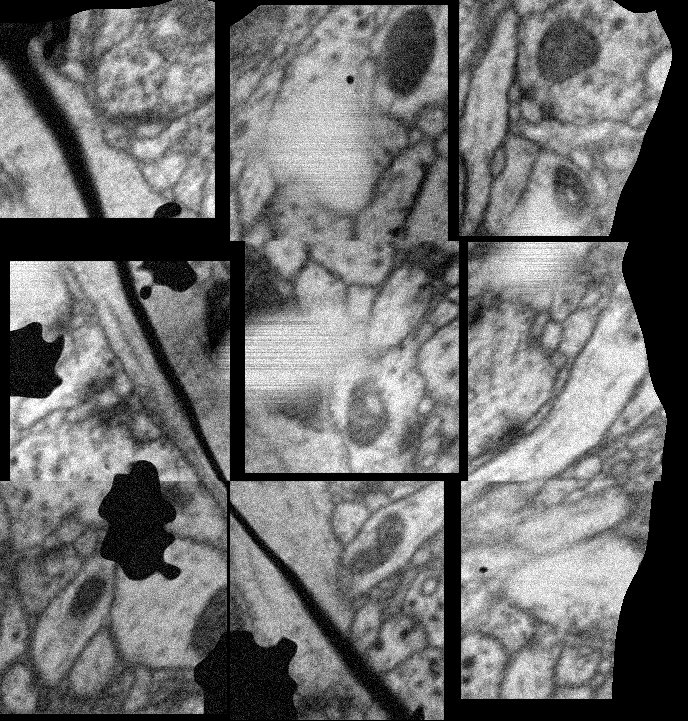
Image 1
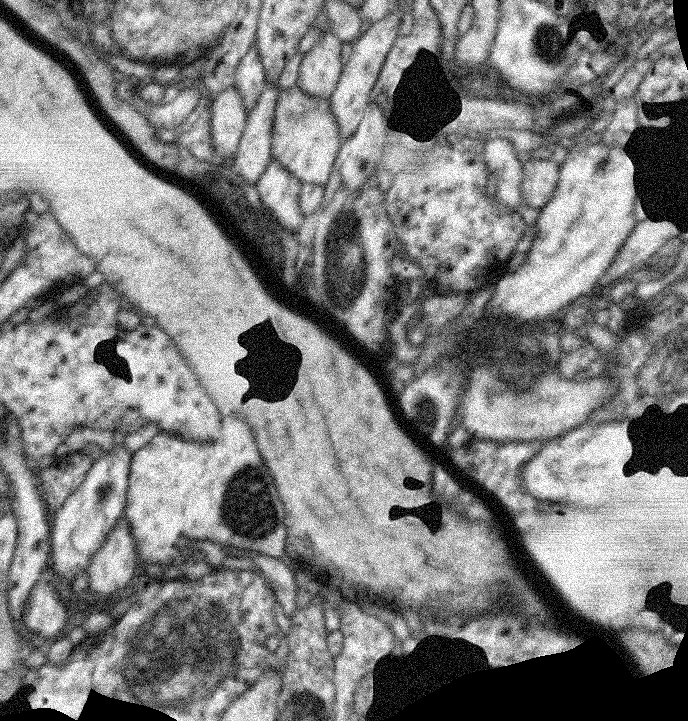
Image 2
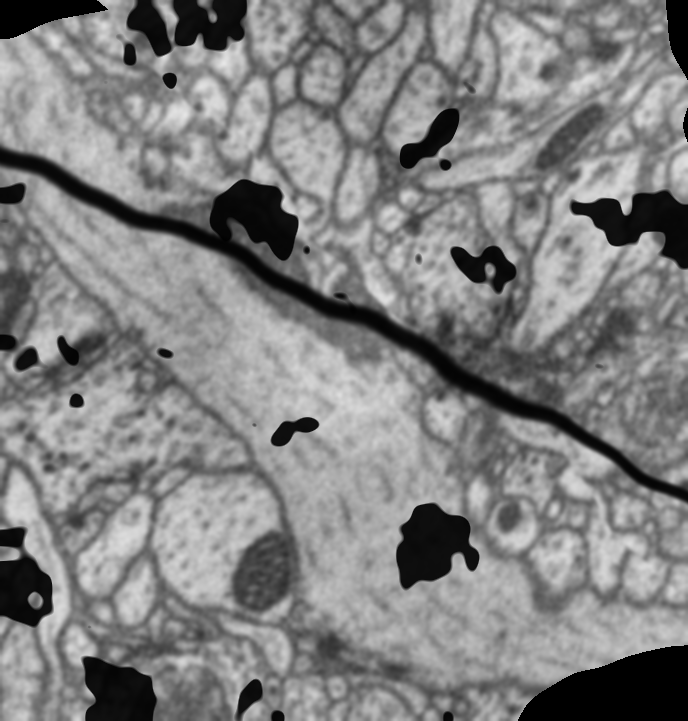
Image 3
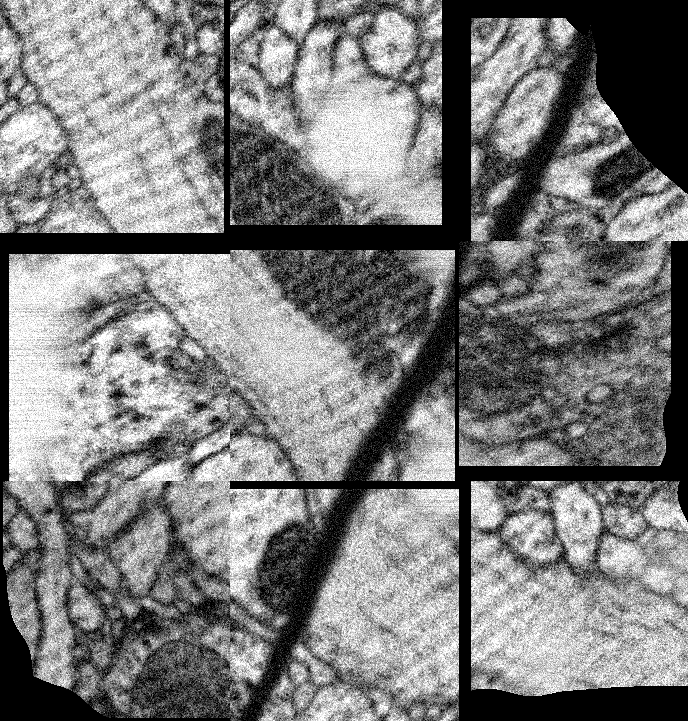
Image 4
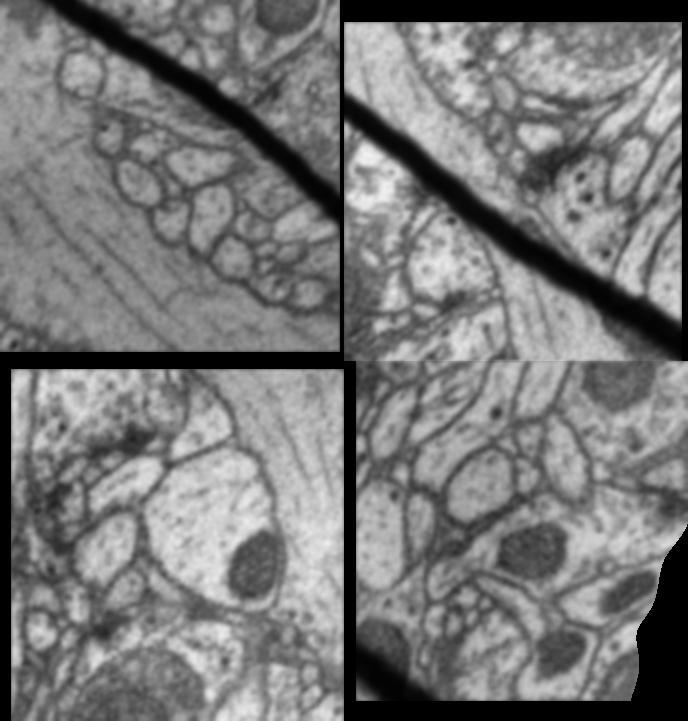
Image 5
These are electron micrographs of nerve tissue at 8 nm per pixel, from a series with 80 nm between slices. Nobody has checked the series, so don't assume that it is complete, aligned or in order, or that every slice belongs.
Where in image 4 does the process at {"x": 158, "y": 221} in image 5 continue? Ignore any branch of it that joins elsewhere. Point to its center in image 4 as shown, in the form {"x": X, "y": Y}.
{"x": 530, "y": 535}

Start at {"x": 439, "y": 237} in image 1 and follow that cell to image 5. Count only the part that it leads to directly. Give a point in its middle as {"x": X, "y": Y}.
{"x": 485, "y": 484}

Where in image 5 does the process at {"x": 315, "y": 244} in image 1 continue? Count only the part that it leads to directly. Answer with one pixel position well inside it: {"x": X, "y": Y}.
{"x": 376, "y": 536}

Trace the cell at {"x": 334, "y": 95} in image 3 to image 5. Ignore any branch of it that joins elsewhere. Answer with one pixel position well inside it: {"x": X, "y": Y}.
{"x": 386, "y": 437}

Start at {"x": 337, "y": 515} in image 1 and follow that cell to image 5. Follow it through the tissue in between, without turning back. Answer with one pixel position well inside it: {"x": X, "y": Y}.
{"x": 82, "y": 73}

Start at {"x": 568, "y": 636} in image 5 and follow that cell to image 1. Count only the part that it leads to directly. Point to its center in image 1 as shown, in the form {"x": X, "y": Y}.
{"x": 577, "y": 329}

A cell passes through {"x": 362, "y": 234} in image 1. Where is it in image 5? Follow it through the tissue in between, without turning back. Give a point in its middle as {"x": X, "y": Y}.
{"x": 490, "y": 416}

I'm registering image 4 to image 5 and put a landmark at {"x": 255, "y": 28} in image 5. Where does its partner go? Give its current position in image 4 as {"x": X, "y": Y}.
{"x": 574, "y": 272}

